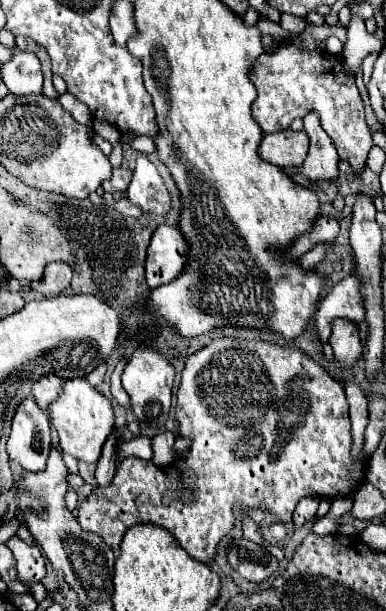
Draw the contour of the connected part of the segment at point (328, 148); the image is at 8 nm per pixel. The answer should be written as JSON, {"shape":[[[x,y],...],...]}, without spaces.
{"shape":[[[313,111],[303,115],[303,131],[309,135],[311,145],[309,145],[309,157],[297,173],[303,173],[313,181],[335,181],[339,175],[355,175],[355,171],[347,163],[339,161],[339,155],[329,135],[319,125],[319,115],[315,115]]]}

